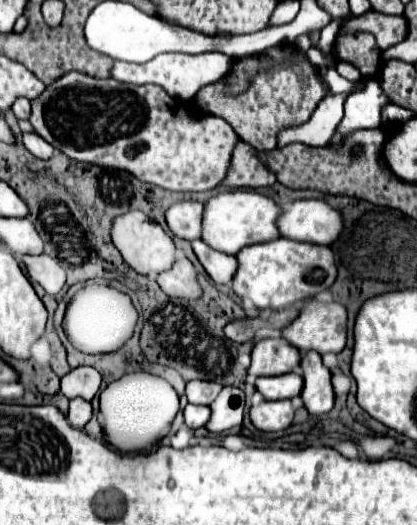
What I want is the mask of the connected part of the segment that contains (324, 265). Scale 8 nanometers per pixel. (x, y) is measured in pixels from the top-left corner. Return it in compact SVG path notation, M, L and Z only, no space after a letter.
M290 238L244 246L236 254L236 260L238 270L232 278L232 290L236 296L252 300L252 304L260 310L286 310L288 306L300 304L302 300L328 290L336 280L334 254L328 246L296 242Z

